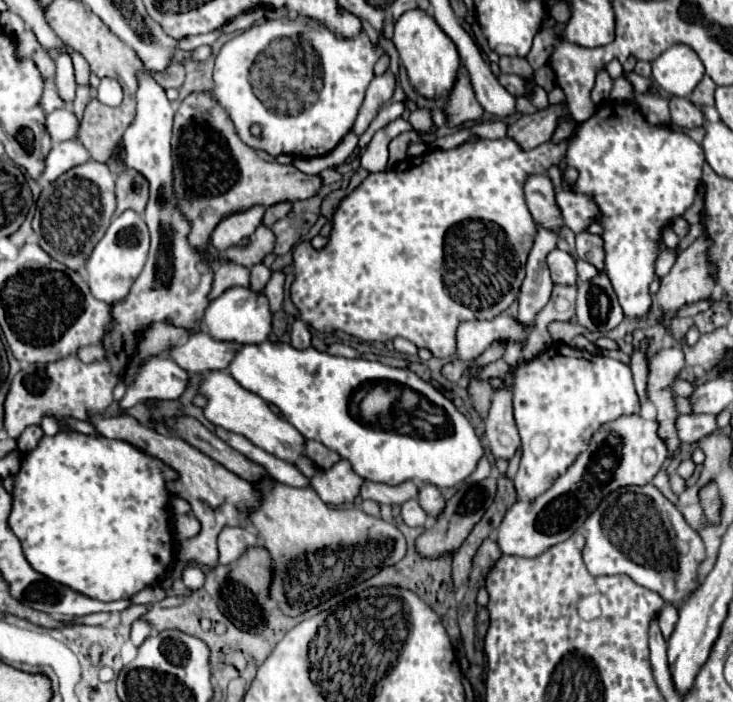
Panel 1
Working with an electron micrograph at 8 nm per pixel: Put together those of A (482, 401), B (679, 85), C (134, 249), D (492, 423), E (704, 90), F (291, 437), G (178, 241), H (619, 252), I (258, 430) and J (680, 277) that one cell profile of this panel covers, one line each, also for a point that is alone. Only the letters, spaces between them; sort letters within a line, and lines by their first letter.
A
B
C
D
E
F I
G
H
J

